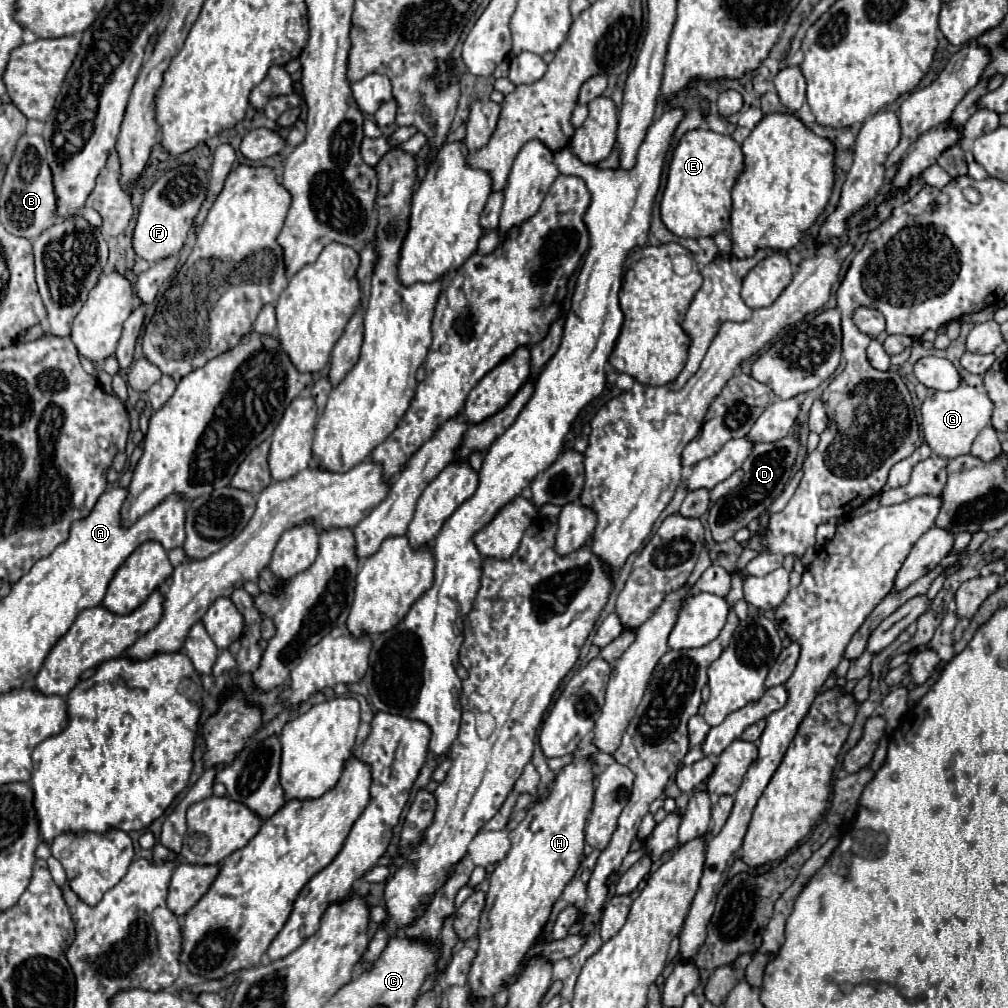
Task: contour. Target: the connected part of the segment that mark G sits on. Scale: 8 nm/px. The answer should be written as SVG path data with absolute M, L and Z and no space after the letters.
M962 383L958 389L942 393L936 391L926 397L922 403L922 429L924 439L930 445L932 453L944 459L954 459L960 455L966 455L972 447L972 441L976 435L990 425L994 403L986 393L980 393L978 389Z

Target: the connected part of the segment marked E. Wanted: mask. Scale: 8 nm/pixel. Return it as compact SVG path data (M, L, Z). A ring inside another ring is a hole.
M694 129L688 131L678 147L674 149L670 171L668 171L668 183L662 197L662 221L664 225L678 237L712 237L716 233L722 233L730 227L730 213L732 213L732 199L730 191L744 171L744 155L740 151L740 145L730 135L720 135L710 129Z

